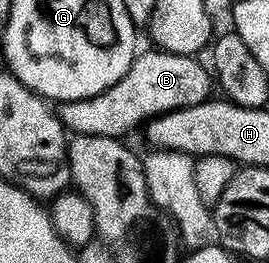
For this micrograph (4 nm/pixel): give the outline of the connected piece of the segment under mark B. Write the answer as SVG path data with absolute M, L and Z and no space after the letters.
M160 49L152 50L142 50L134 58L131 69L127 69L127 73L123 73L123 77L119 77L119 81L115 85L111 85L111 89L107 89L95 97L60 104L61 124L70 132L78 135L98 135L99 137L121 139L128 131L135 130L137 126L138 130L155 117L166 115L169 111L178 111L191 105L199 105L210 98L212 91L209 90L214 90L215 83L211 78L210 68L206 64L204 67L199 61L200 58L192 55L176 55L173 52Z

